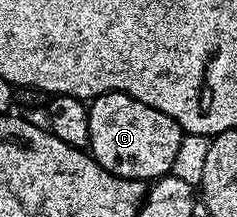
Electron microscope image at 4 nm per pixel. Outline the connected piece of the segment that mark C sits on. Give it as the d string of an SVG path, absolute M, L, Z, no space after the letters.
M103 93L91 98L87 106L89 141L87 148L106 171L131 181L152 183L171 174L174 155L186 136L180 124L154 107L146 107L125 93Z

